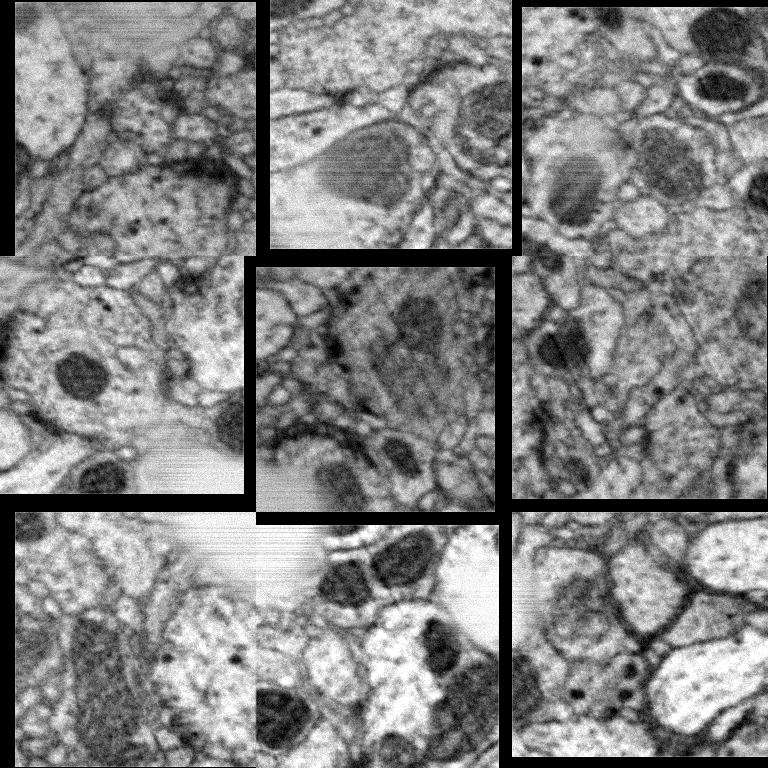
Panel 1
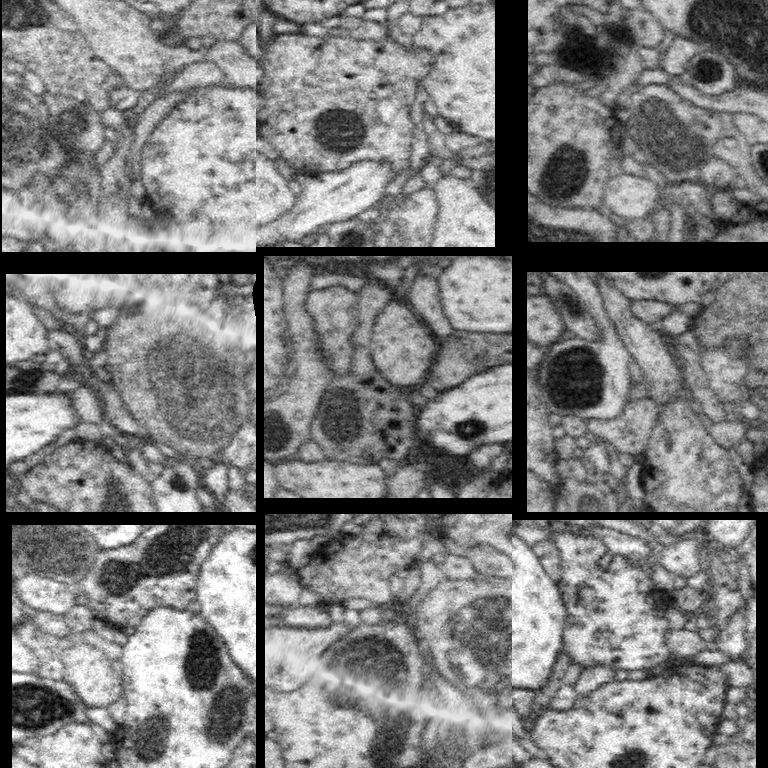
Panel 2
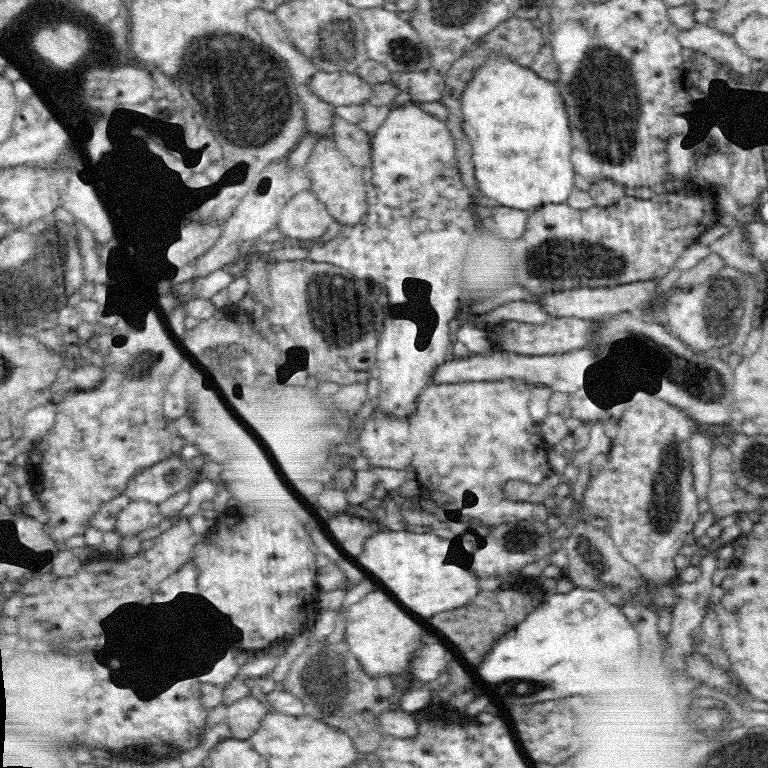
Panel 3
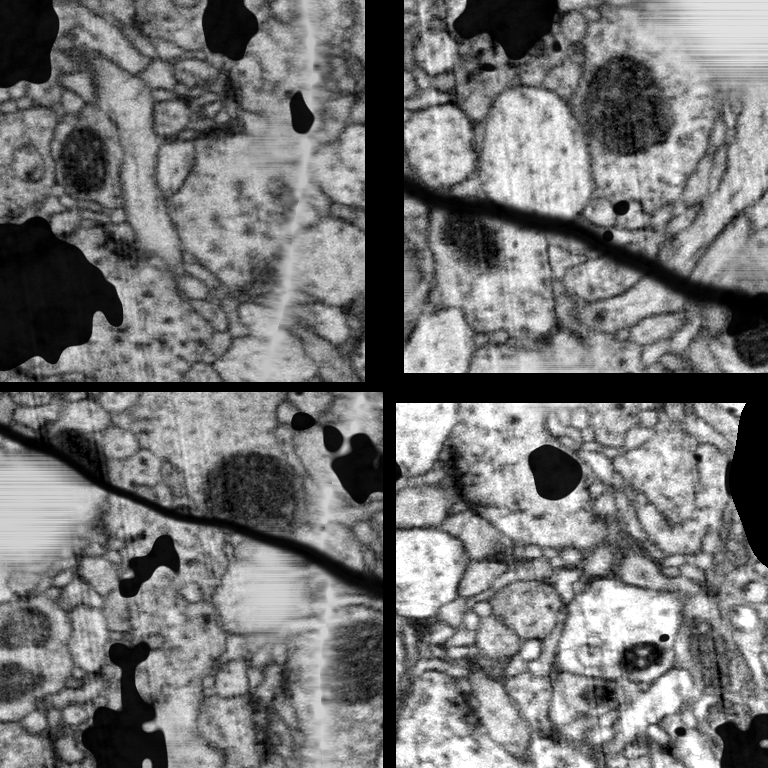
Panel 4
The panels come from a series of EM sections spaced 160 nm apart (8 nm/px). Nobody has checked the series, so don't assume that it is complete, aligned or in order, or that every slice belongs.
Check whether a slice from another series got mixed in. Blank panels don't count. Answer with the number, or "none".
none

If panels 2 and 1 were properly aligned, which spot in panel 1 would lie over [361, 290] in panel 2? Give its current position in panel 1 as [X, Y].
[602, 547]

